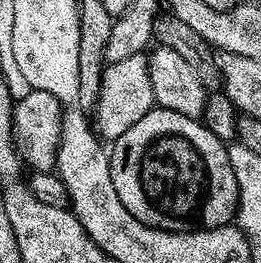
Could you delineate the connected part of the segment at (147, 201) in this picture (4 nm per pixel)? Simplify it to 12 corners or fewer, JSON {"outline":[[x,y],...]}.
{"outline":[[153,106],[114,140],[114,189],[163,231],[227,227],[228,147]]}

